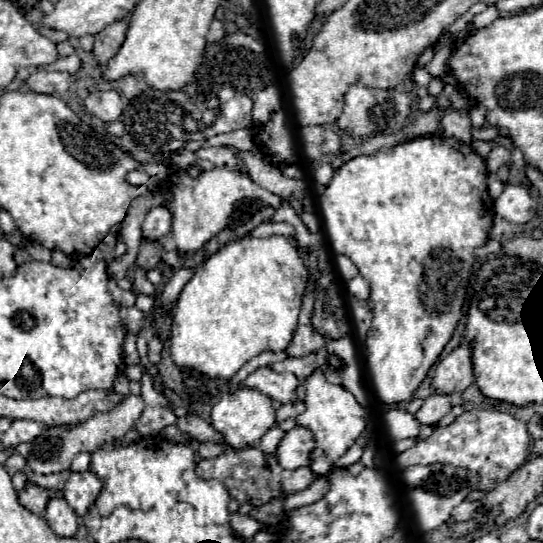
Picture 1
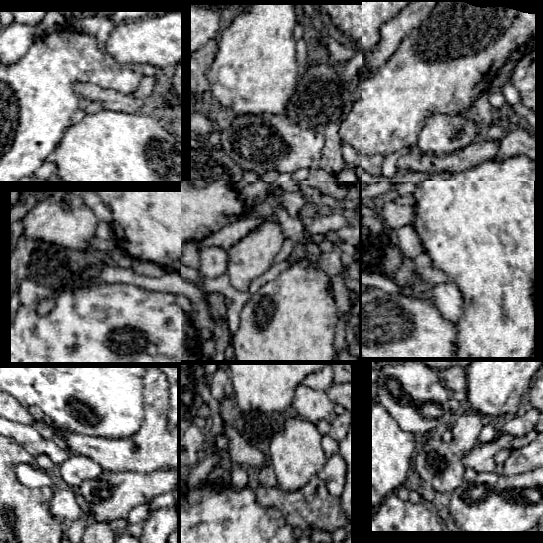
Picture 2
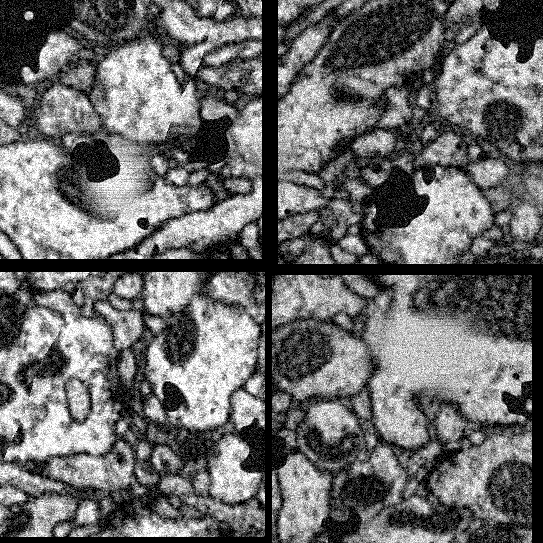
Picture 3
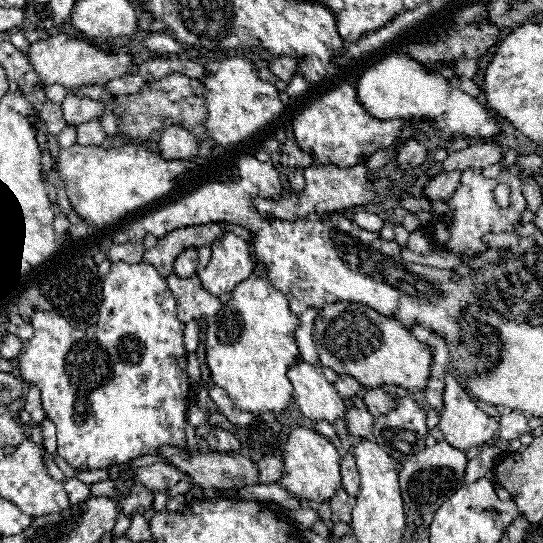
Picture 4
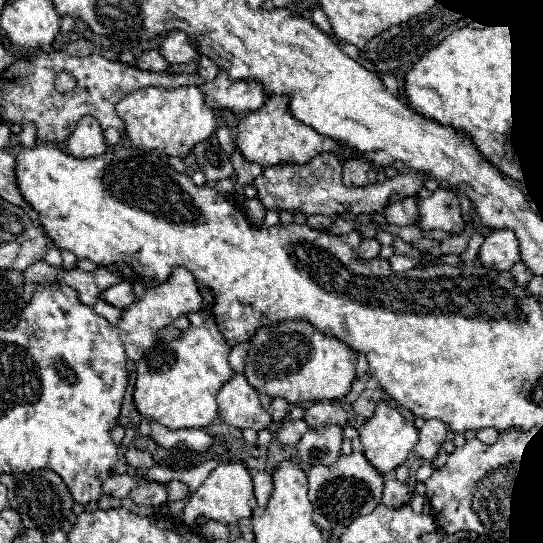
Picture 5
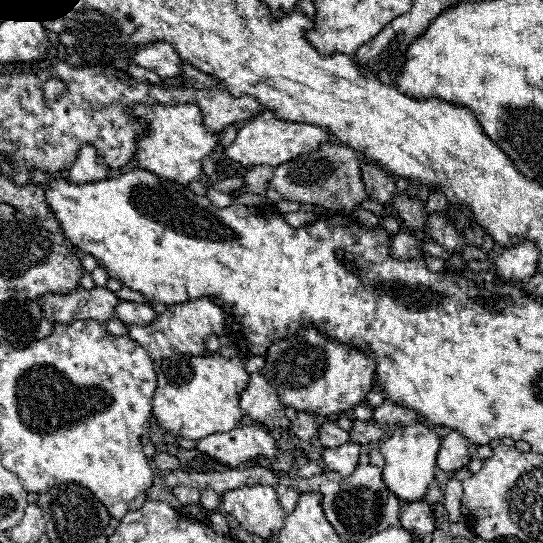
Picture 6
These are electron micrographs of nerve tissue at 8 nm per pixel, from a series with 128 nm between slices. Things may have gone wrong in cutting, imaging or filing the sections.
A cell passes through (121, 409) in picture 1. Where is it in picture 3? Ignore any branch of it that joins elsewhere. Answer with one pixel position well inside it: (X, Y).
(31, 526)

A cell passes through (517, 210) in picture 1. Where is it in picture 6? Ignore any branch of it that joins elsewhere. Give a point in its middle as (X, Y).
(517, 264)

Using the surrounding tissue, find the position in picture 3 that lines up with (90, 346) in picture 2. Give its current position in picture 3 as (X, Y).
(1, 377)

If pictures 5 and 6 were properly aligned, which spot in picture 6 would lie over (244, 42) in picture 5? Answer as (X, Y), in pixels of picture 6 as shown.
(244, 57)

